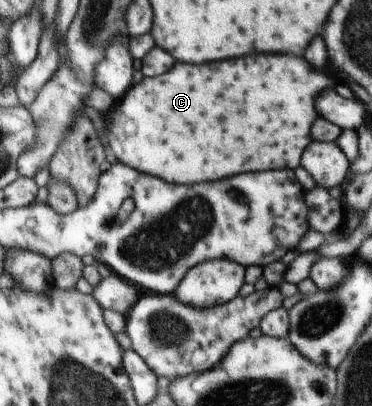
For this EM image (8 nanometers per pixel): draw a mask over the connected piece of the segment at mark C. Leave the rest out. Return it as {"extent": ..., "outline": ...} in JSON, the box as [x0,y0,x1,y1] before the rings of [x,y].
{"extent":[107,54,333,184],"outline":[[[252,54],[248,58],[236,58],[236,60],[226,60],[226,62],[218,62],[218,64],[216,62],[206,64],[206,70],[208,70],[206,72],[206,92],[210,92],[210,94],[204,94],[204,88],[202,88],[204,66],[182,64],[182,62],[176,62],[176,66],[172,66],[172,70],[168,74],[162,74],[162,76],[156,76],[156,78],[143,78],[142,82],[131,85],[131,88],[127,90],[124,96],[111,107],[111,113],[109,114],[110,128],[108,128],[107,146],[112,148],[117,162],[126,166],[132,166],[136,170],[142,170],[146,174],[156,174],[158,178],[164,178],[166,182],[176,182],[176,184],[194,184],[194,182],[200,182],[200,180],[202,182],[204,180],[220,180],[220,178],[236,176],[240,172],[294,170],[301,166],[302,153],[313,141],[310,134],[312,124],[319,117],[319,112],[316,112],[316,98],[320,98],[320,94],[333,87],[330,72],[320,72],[310,62],[306,62],[304,58],[298,58],[298,56],[292,56],[292,54],[284,54],[284,56]]]}

